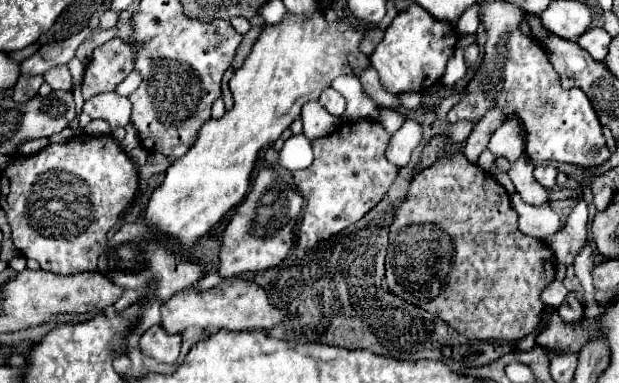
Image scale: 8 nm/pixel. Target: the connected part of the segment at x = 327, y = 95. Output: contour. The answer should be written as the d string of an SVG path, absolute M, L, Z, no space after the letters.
M326 88L326 90L320 94L318 102L320 102L332 116L336 116L336 118L344 116L344 112L346 112L346 100L344 100L344 96L342 96L340 92L334 92L332 88Z

